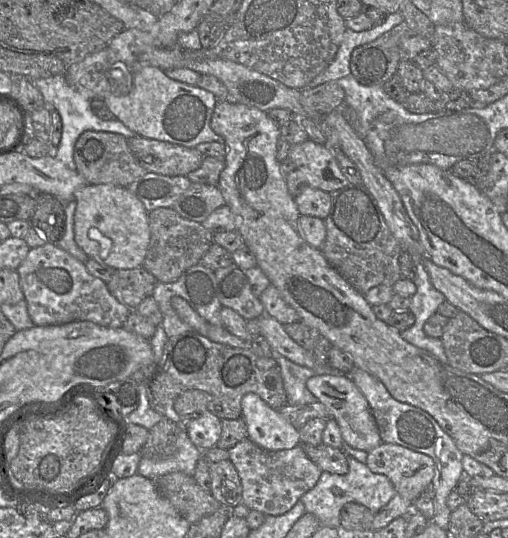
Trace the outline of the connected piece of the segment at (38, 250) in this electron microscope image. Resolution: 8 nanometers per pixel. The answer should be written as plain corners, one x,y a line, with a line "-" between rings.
53,243
30,248
17,272
28,314
36,326
90,321
108,328
119,328
132,311
110,293
102,279
91,275
84,263

